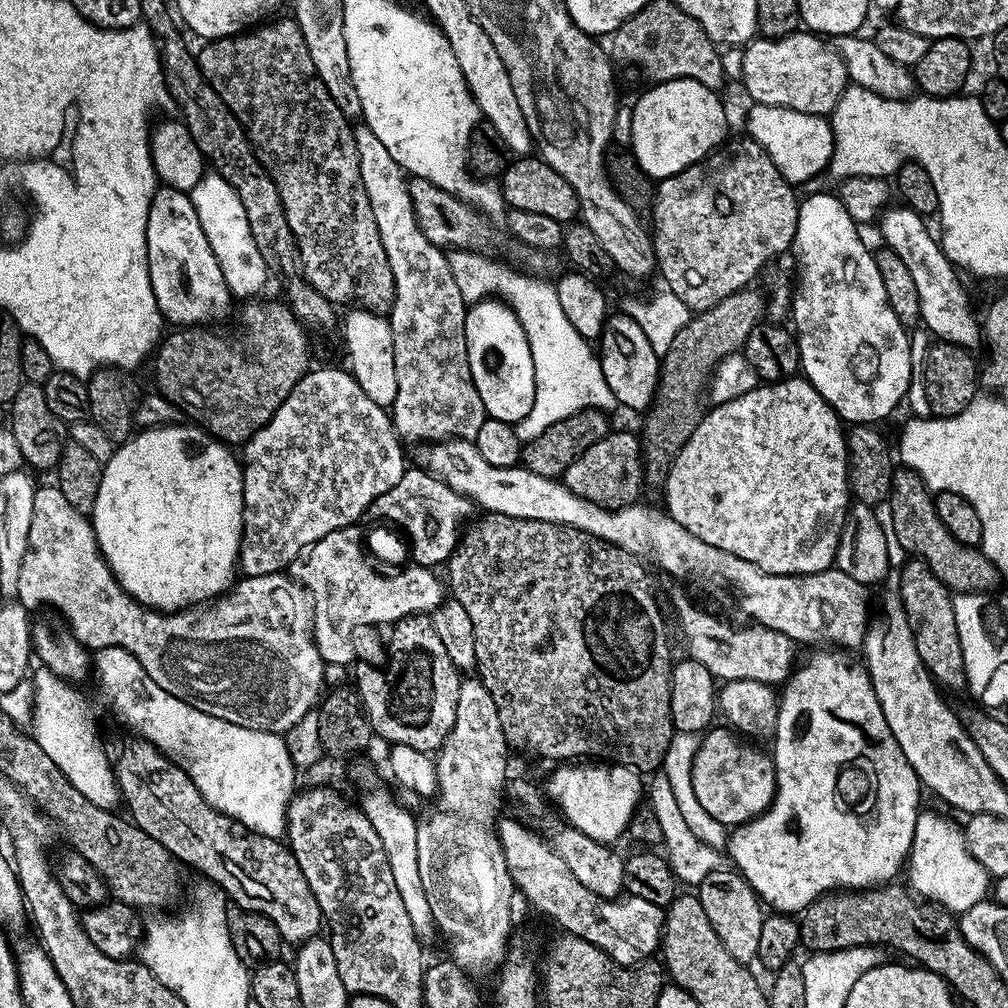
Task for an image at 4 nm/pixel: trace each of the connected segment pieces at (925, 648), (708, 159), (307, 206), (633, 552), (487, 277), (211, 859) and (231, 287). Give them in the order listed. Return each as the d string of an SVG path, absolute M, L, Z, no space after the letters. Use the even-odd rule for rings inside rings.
M915 558L907 562L909 564L900 572L898 603L910 622L918 658L941 689L949 688L952 692L965 691L968 688L968 675L964 669L962 642L958 638L958 622L954 618L953 593L933 574L930 566L926 566L926 562Z
M743 138L744 140L732 140L720 145L714 152L708 153L704 159L699 160L696 164L684 168L678 174L667 176L666 179L659 181L655 185L654 195L652 198L652 215L650 217L650 235L652 238L652 249L656 251L656 267L658 276L665 280L667 291L672 292L678 298L682 298L682 302L686 302L686 306L693 313L704 312L710 306L714 306L718 302L722 302L722 298L726 298L730 294L740 291L742 288L749 287L753 283L752 279L771 262L775 256L780 256L784 251L793 247L796 238L796 227L798 226L798 203L797 189L789 184L788 179L781 174L778 166L774 166L774 162L766 154L766 150L762 150L762 146L758 146L758 142L751 138Z
M269 19L267 22L253 27L247 34L224 36L221 40L207 41L203 45L204 49L198 52L198 63L204 75L204 83L215 90L218 98L222 98L222 102L226 102L228 109L236 115L238 122L244 128L244 133L248 135L248 141L252 143L252 151L270 174L274 186L278 186L286 222L290 224L290 230L296 239L296 251L304 280L310 282L310 286L314 286L314 290L318 290L318 294L322 294L334 306L341 306L340 304L359 306L371 312L387 314L391 312L394 302L394 274L390 270L390 258L386 258L386 250L382 246L382 238L378 234L378 226L374 222L374 210L370 206L370 198L366 198L366 186L362 186L362 174L358 170L358 146L353 125L348 125L351 124L349 117L344 116L342 110L338 110L334 98L330 98L330 90L326 90L322 78L316 76L314 62L310 62L310 54L306 50L306 38L302 38L302 30L296 24L295 19L276 19Z
M454 440L454 454L452 460L456 460L456 472L464 476L464 490L457 490L458 494L467 496L473 501L477 509L485 513L493 512L510 518L522 518L523 520L541 520L551 524L570 524L572 527L582 530L591 536L597 536L599 540L610 542L622 550L626 550L631 556L638 556L654 560L658 567L665 568L672 576L680 580L693 580L696 584L709 584L720 592L728 592L733 588L740 599L740 608L749 616L749 621L755 622L759 627L778 630L786 634L789 641L800 644L816 644L812 646L835 646L840 650L856 650L863 645L864 634L870 627L870 615L868 616L868 596L865 585L854 582L850 574L841 572L833 566L825 572L815 572L809 576L783 576L773 572L763 572L754 562L746 562L726 550L718 550L718 546L710 546L710 542L702 542L702 538L690 534L686 526L674 522L674 518L667 511L658 512L654 508L647 508L644 502L627 504L625 508L604 508L600 504L590 502L579 491L571 492L566 485L560 484L559 479L534 474L529 468L517 466L490 466L482 454L478 454L475 443L470 440Z
M452 250L447 253L447 257L450 274L454 274L458 290L462 290L465 305L499 298L512 309L529 340L536 389L530 412L514 425L520 441L538 438L546 426L554 426L554 422L562 422L570 418L570 414L583 412L585 408L609 410L617 407L610 386L606 386L599 355L593 345L584 340L582 334L574 330L574 326L570 326L558 302L555 283L539 276L529 276L511 263L488 254Z
M131 738L120 748L120 753L114 756L114 771L116 774L116 787L118 789L119 795L122 797L124 795L124 804L128 807L127 815L130 817L131 822L136 824L141 830L145 831L146 834L153 839L156 844L160 844L166 851L174 857L181 865L187 866L189 864L192 868L197 868L202 875L208 880L213 880L213 885L219 886L225 897L235 907L245 908L248 912L258 912L260 915L265 916L268 921L276 926L276 929L280 932L280 939L285 945L292 944L291 946L299 946L304 944L306 941L313 939L317 935L316 932L322 925L322 917L320 914L320 907L318 902L314 898L314 894L310 890L310 886L306 882L306 878L302 874L302 870L298 866L298 862L294 858L291 847L287 843L281 842L280 840L275 840L269 836L263 836L257 832L251 832L250 829L243 824L238 822L234 818L230 818L226 813L219 812L218 809L209 801L207 796L200 793L200 785L195 779L192 780L179 768L176 764L171 764L169 757L165 753L161 752L159 748L156 748L143 738Z
M216 182L216 185L212 188L212 193L208 196L206 231L210 242L210 250L214 250L214 258L218 258L218 266L222 266L222 278L226 282L228 291L236 298L240 298L240 296L248 296L244 298L255 297L252 295L263 290L264 283L270 279L270 273L258 246L254 246L254 238L250 234L250 222L246 222L246 210L242 206L242 198L238 198L238 194L229 184Z

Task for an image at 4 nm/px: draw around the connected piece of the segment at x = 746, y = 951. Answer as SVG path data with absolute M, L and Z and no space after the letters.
M717 870L706 875L698 885L698 895L702 902L702 910L706 910L706 918L710 918L710 926L714 926L720 944L726 946L732 959L748 966L756 960L758 937L762 935L762 922L766 912L756 891L749 886L739 872L724 871Z

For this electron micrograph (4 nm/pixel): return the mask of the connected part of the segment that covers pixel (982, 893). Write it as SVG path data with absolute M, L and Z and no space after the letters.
M928 810L921 811L916 817L906 876L907 872L909 887L915 895L941 904L953 914L965 912L987 899L992 886L988 871L968 850L963 827L946 816Z

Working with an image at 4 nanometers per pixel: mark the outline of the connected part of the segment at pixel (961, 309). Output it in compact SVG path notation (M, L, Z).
M907 206L892 207L885 207L878 216L880 236L884 239L881 241L887 248L894 250L898 258L902 258L906 270L910 270L910 275L914 277L918 286L918 306L923 327L928 327L936 335L937 341L975 349L975 344L979 345L982 340L982 324L968 305L968 292L956 277L956 265L948 259L934 232L924 225L927 224L925 217Z

